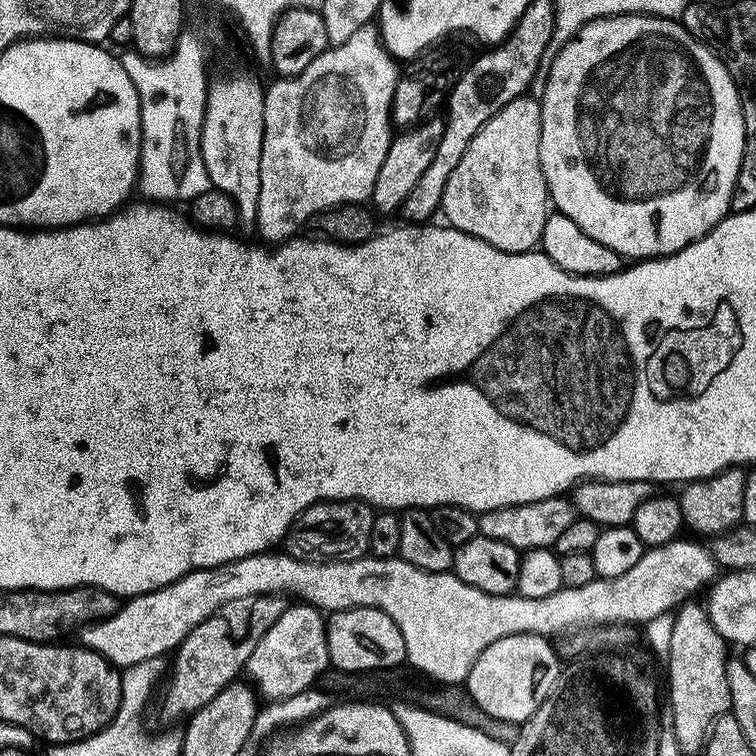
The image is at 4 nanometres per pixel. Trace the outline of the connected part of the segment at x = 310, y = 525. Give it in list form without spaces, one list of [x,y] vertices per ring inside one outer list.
[[[330,500],[315,504],[292,523],[282,545],[283,551],[295,560],[307,557],[313,562],[365,559],[370,552],[370,534],[374,534],[376,517],[372,505],[360,500]]]

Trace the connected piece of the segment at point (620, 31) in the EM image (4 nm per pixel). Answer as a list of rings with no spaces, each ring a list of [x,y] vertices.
[[[608,16],[604,20],[590,22],[576,35],[576,37],[565,46],[558,54],[554,66],[548,72],[548,85],[542,93],[542,170],[548,183],[548,194],[555,211],[561,216],[570,218],[570,222],[578,222],[594,242],[602,242],[602,246],[610,246],[620,256],[628,262],[643,262],[646,260],[658,260],[661,256],[673,256],[684,248],[689,248],[694,242],[698,242],[703,236],[709,236],[715,228],[728,219],[732,212],[732,199],[736,193],[736,187],[740,181],[740,171],[744,161],[744,151],[746,150],[746,122],[744,121],[744,107],[740,101],[740,89],[736,87],[736,81],[732,79],[726,70],[724,63],[709,50],[705,44],[700,44],[689,32],[684,29],[683,23],[676,20],[664,20],[660,16]]]

